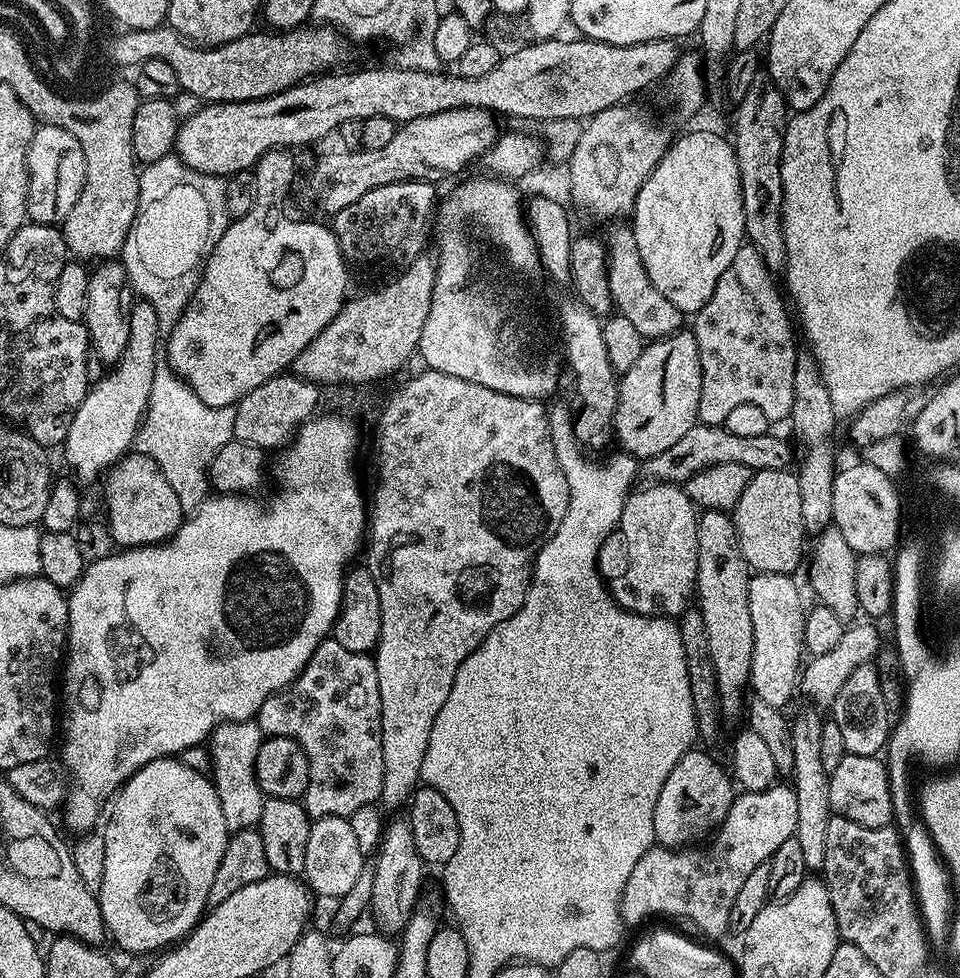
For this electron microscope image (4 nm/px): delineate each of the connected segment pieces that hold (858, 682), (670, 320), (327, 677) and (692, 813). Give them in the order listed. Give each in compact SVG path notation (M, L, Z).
M871 663L858 666L846 678L842 690L834 698L830 706L830 718L842 733L842 742L846 742L846 750L850 756L876 756L885 751L890 739L890 709L883 697L880 685L881 675Z
M631 227L616 228L606 236L608 250L608 277L610 278L610 294L613 305L619 315L630 318L630 323L649 341L661 336L672 336L681 331L682 314L670 298L662 298L658 286L650 282L650 274L646 274L646 266L642 266L642 258L638 254L638 246L632 240Z
M331 638L323 640L314 650L310 662L306 662L306 666L300 671L295 682L289 684L282 691L276 692L270 698L266 698L266 702L262 702L262 706L254 719L259 728L264 731L265 737L288 736L302 746L302 750L310 762L310 782L302 797L304 809L308 811L309 817L347 816L350 818L354 814L354 810L358 810L367 804L376 804L379 801L380 791L382 790L382 774L384 773L384 763L382 762L382 706L380 705L380 695L378 694L376 662L371 655L355 652L354 650L346 650L346 646L338 646L338 642Z
M693 750L682 754L682 758L678 758L678 766L670 770L670 778L666 778L666 783L662 785L658 806L654 806L656 844L682 848L696 842L691 840L699 836L707 837L726 818L734 799L732 788L733 777L726 771L725 765L723 768L710 753Z

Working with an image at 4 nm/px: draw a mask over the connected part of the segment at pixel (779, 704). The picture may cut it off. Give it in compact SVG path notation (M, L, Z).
M762 572L753 575L748 582L748 597L750 598L750 626L754 626L754 654L752 655L751 691L755 699L766 702L766 706L774 706L781 710L787 709L792 695L797 695L798 681L802 675L802 659L806 649L804 646L804 618L806 603L800 597L800 588L792 581L791 575L770 574Z

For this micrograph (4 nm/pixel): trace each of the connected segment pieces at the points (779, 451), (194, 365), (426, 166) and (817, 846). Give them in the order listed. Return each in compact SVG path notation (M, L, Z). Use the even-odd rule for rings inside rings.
M696 423L670 450L662 450L662 454L649 456L643 461L642 472L652 482L683 485L690 477L703 468L718 466L726 462L738 462L742 466L752 469L753 472L770 470L771 468L788 468L791 465L792 448L780 436L769 434L758 438L742 438L738 434L730 434L719 424Z
M275 148L266 154L262 154L262 158L256 163L254 169L256 185L252 208L244 217L233 219L225 227L222 238L216 243L214 250L208 255L208 259L204 261L200 281L190 298L190 302L184 307L184 312L178 318L176 325L167 333L166 363L168 367L177 375L183 377L184 383L191 386L194 394L198 394L198 398L202 398L202 402L206 402L206 406L214 406L215 408L233 407L243 396L250 394L250 390L254 390L254 386L262 386L262 382L266 382L270 378L281 375L285 370L291 369L298 354L301 354L302 350L305 350L306 346L309 346L310 342L314 341L318 334L321 334L326 324L338 314L349 295L348 271L350 271L350 268L344 259L344 255L340 252L340 243L336 240L336 233L327 223L315 224L312 220L291 220L288 217L287 210L284 209L284 199L287 198L288 191L292 188L292 179L296 176L296 160L292 156L295 155L286 148Z
M452 108L442 114L403 121L394 138L380 150L339 150L322 157L308 176L308 192L322 211L335 214L378 186L407 180L440 182L443 176L462 171L471 160L479 161L495 146L495 119L487 108Z
M804 712L792 722L792 749L794 750L794 766L790 773L790 786L798 798L798 826L795 839L802 842L802 855L806 857L809 870L823 869L826 858L826 830L834 815L830 806L830 782L826 766L822 766L822 726L824 720L816 712Z

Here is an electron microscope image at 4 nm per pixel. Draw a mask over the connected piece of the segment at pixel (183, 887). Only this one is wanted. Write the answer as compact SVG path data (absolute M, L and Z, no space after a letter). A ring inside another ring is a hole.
M178 758L155 760L139 768L124 783L111 808L112 817L108 820L108 829L103 829L102 832L106 842L106 874L104 875L102 886L98 890L104 926L110 940L113 940L118 947L125 948L128 952L157 951L156 953L159 953L161 950L167 949L169 946L183 940L200 923L208 908L210 886L214 886L214 874L218 874L218 862L222 862L222 854L226 850L226 842L230 835L226 826L226 818L222 818L222 806L216 793L216 785L212 783L205 773L190 770L190 766L182 766L182 762Z

